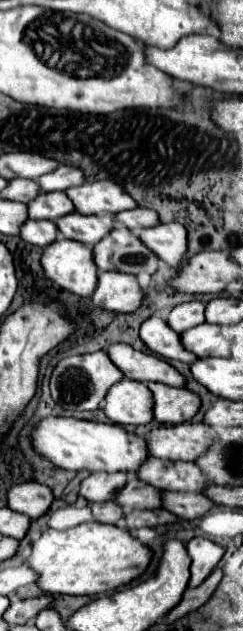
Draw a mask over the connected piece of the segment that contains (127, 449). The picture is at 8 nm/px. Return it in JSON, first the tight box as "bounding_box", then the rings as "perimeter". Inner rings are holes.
{"bounding_box":[32,416,146,472],"perimeter":[[[46,416],[42,418],[36,428],[32,430],[32,446],[34,450],[64,470],[124,470],[134,472],[136,466],[146,460],[144,438],[128,434],[122,426],[116,424],[102,424],[90,420],[78,420],[70,416]]]}

